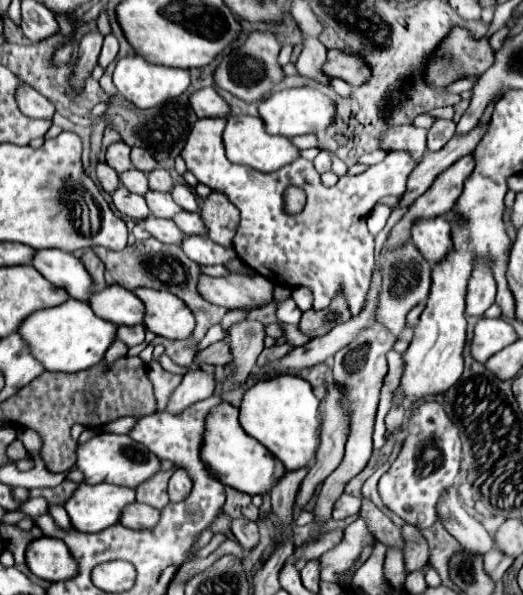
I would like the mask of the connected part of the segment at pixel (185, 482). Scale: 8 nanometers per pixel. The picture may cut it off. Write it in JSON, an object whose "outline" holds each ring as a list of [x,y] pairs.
{"outline":[[[183,468],[175,470],[175,474],[169,480],[167,492],[169,492],[171,500],[183,500],[191,492],[191,478],[189,478],[187,470],[183,470]]]}

